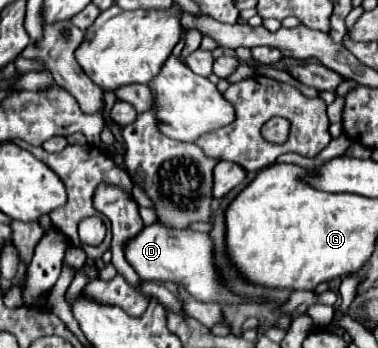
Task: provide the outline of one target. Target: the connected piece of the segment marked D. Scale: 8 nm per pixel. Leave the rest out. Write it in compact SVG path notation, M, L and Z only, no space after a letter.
M154 223L144 227L136 237L132 237L124 245L124 257L140 275L142 281L170 281L182 283L192 297L198 301L212 303L238 303L242 301L238 295L226 291L226 287L218 279L218 271L212 265L212 241L208 233L196 233L192 229L174 229L164 227L162 223Z

